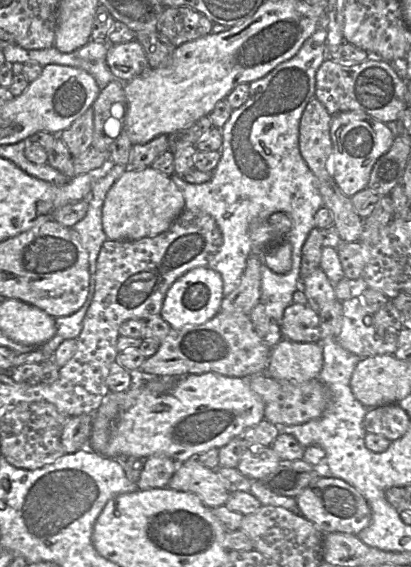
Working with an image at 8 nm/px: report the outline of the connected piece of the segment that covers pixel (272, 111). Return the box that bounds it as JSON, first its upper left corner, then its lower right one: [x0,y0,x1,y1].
[170,18,328,326]

